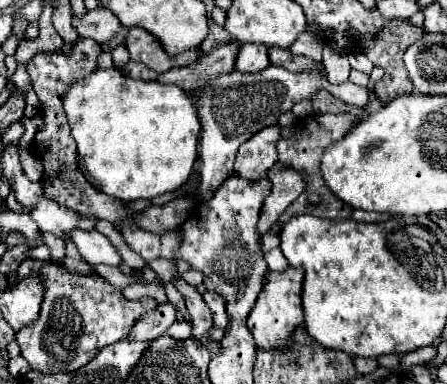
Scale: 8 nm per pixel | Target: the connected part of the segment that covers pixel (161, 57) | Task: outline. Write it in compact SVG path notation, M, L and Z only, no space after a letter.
M133 27L127 33L125 45L131 53L131 61L139 61L145 63L147 67L151 67L157 73L169 71L171 67L187 67L191 63L195 63L197 59L201 59L203 51L185 51L181 55L167 55L167 51L161 49L161 43L157 43L155 35L149 35L149 31L145 29L137 29Z

